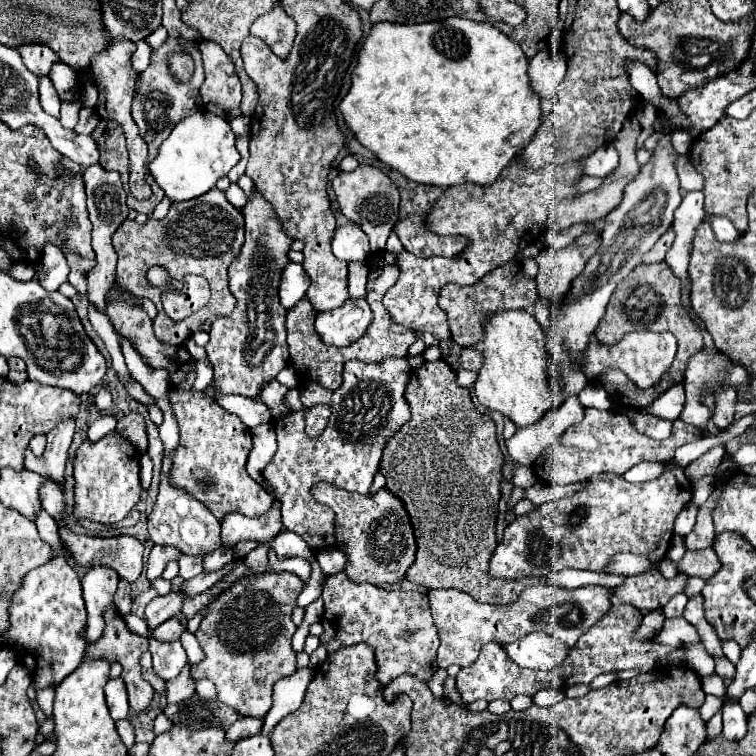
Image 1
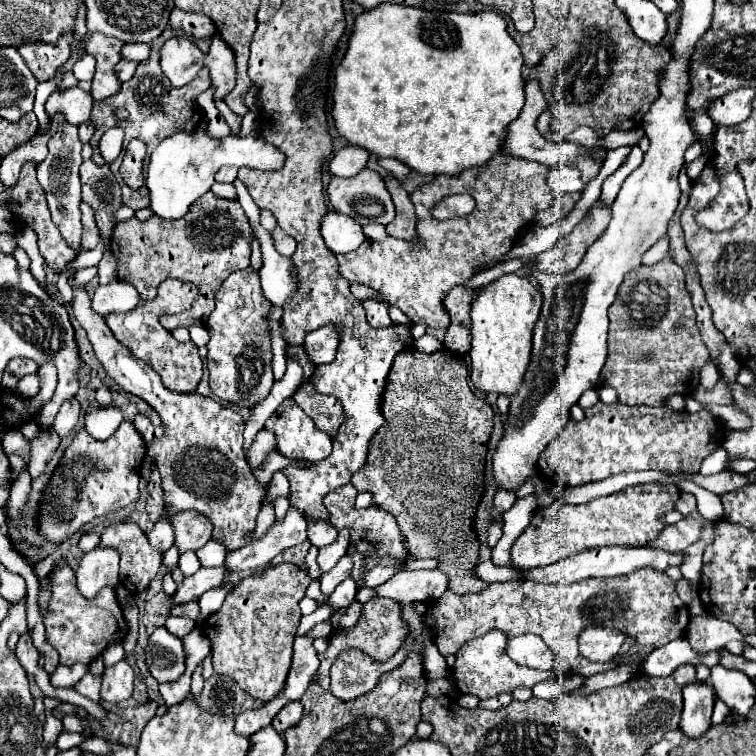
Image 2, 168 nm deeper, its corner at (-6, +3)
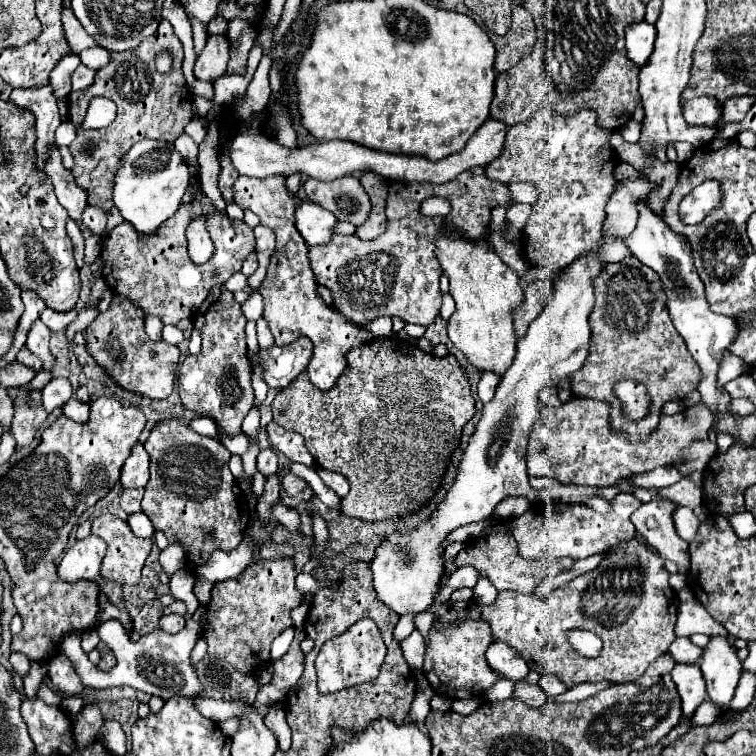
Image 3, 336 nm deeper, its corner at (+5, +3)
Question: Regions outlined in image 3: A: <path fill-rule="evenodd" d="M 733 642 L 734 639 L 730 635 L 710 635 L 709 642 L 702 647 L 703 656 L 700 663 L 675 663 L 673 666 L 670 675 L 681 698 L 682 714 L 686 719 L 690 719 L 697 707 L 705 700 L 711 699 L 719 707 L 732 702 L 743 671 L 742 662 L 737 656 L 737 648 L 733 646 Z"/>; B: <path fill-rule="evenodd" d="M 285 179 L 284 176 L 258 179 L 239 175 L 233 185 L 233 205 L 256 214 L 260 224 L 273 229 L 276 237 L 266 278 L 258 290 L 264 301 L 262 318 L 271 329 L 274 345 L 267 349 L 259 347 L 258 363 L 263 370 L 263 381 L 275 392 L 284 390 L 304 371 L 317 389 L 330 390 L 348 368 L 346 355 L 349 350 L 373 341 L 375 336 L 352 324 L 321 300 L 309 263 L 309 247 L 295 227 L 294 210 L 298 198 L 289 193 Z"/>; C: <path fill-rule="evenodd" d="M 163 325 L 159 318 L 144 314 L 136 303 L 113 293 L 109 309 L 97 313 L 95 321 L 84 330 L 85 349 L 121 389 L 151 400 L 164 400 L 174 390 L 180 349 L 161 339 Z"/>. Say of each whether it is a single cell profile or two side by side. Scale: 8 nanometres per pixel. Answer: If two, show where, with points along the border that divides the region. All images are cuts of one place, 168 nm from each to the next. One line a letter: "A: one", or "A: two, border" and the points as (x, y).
A: two, border (700, 663), (699, 668), (704, 679), (708, 698)
B: two, border (274, 345), (285, 345), (305, 336), (312, 344), (312, 355), (306, 364), (306, 370)
C: two, border (144, 314), (143, 326), (145, 332), (154, 340), (161, 339)

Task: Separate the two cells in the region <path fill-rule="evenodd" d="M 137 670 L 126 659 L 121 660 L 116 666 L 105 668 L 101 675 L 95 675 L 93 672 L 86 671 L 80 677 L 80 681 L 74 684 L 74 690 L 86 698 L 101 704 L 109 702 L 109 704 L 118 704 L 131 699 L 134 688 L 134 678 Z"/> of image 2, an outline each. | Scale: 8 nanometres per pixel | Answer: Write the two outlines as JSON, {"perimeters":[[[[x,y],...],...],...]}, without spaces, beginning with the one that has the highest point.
{"perimeters":[[[[126,659],[103,670],[101,698],[103,702],[118,704],[131,699],[137,670]]],[[[86,671],[80,677],[80,681],[74,684],[74,690],[86,698],[96,702],[96,704],[103,703],[101,698],[101,683],[103,675],[95,675],[93,672]]]]}

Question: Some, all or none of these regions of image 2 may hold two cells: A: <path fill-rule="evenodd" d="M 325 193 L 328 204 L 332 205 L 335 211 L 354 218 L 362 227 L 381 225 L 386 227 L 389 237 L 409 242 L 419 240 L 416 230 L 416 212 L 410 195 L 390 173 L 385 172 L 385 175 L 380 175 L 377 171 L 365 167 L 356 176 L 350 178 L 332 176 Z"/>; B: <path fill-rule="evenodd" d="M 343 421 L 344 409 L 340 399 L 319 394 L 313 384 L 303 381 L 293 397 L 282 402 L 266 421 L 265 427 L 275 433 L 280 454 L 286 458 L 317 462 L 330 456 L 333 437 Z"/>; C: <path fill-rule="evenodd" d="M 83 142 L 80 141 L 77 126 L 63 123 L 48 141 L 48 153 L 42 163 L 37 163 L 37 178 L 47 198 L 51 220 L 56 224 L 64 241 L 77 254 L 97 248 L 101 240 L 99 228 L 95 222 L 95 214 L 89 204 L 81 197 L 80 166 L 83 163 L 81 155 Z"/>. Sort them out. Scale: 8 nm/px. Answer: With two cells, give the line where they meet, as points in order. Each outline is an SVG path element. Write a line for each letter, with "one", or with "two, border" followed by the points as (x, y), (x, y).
A: two, border (383, 175), (384, 184), (390, 194), (395, 210), (394, 216), (387, 226)
B: two, border (293, 397), (292, 399), (313, 423), (332, 437)
C: two, border (81, 200), (78, 207), (82, 227), (80, 244), (83, 250)

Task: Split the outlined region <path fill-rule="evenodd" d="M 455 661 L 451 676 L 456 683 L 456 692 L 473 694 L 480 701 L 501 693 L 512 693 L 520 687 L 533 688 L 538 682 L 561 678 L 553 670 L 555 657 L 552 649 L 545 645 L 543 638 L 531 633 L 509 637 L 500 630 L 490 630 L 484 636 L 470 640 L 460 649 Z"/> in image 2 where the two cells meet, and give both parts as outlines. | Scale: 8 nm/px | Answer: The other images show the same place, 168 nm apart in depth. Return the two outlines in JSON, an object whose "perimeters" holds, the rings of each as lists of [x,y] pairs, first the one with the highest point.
{"perimeters":[[[[490,630],[484,636],[473,638],[460,649],[451,671],[458,694],[473,694],[482,701],[501,693],[512,693],[520,687],[533,688],[538,682],[561,678],[554,670],[540,671],[512,661],[506,650],[508,637],[500,630]]],[[[527,633],[508,637],[506,650],[508,657],[521,666],[540,671],[553,670],[555,657],[552,649],[549,649],[544,639],[537,634]]]]}

